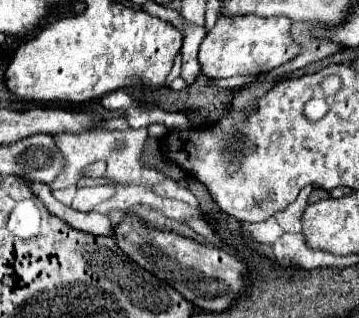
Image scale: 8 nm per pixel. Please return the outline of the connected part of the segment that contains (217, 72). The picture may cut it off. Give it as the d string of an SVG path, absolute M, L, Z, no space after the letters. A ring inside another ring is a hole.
M219 17L211 33L199 47L201 75L209 79L233 77L233 75L259 75L273 67L283 65L299 53L297 43L289 37L291 21L285 17Z

